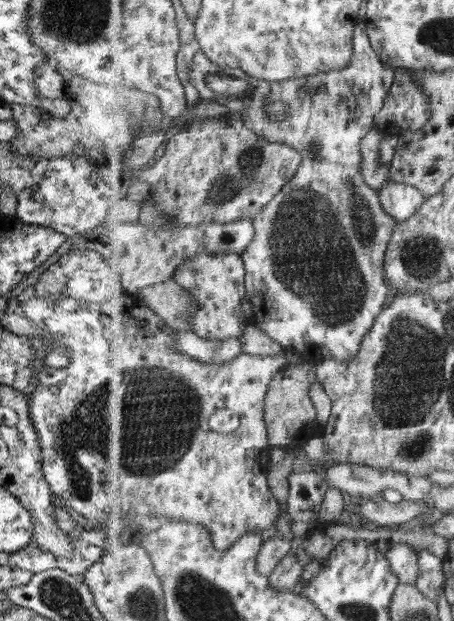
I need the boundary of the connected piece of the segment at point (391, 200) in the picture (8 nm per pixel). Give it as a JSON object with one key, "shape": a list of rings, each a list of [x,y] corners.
{"shape":[[[387,181],[379,191],[383,208],[396,220],[410,219],[427,200],[416,187]]]}

